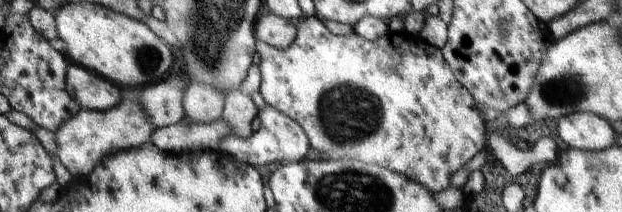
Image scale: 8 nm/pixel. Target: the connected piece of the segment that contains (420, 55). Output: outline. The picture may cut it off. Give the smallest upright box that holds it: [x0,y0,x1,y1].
[219,16,487,193]

